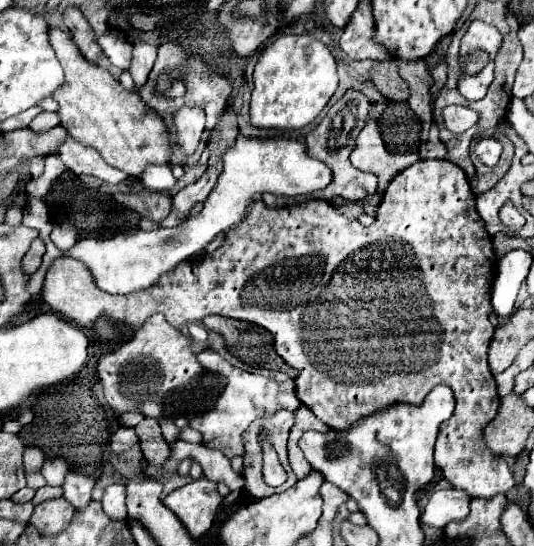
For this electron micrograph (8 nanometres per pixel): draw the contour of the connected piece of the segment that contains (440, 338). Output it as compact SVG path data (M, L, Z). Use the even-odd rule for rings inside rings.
M427 159L427 161L419 161L407 169L403 169L401 173L397 173L393 177L393 181L389 183L383 201L377 209L377 217L375 223L371 227L361 227L355 219L347 219L343 215L337 213L337 209L327 203L327 201L307 201L307 203L299 203L299 205L291 205L291 207L281 207L281 209L271 209L267 207L261 199L255 201L249 207L249 217L239 225L227 231L225 243L215 249L213 253L205 253L203 259L193 257L189 261L179 263L171 273L163 275L153 287L137 291L137 293L129 293L129 295L109 295L105 291L101 291L89 269L67 255L57 257L47 273L45 273L45 281L41 287L41 299L57 313L65 315L67 319L75 321L79 327L93 327L97 315L107 315L111 317L115 323L127 323L133 329L141 327L143 321L153 315L153 313L161 313L169 325L173 327L181 327L183 323L201 323L207 315L223 315L223 317L231 317L231 319L243 319L243 321L251 321L255 325L265 327L273 339L275 339L275 351L279 353L279 357L293 369L297 369L297 377L295 377L295 387L297 387L297 397L301 403L305 403L325 425L329 425L331 429L347 429L353 421L357 421L359 417L365 417L369 413L373 413L375 409L383 409L391 403L411 403L411 405L419 405L425 399L425 393L429 393L435 385L449 385L455 393L455 411L453 415L441 425L437 443L435 443L435 465L443 471L445 479L455 487L455 489L463 489L467 491L471 497L481 497L481 499L491 499L497 493L507 493L515 481L513 475L507 467L507 463L493 455L481 439L481 429L495 417L497 407L499 407L499 397L497 397L497 389L495 389L495 381L493 375L489 371L487 365L487 349L489 349L489 341L493 337L495 327L489 323L489 315L491 315L491 293L489 293L489 283L493 277L493 271L497 269L497 261L493 263L493 247L491 247L491 237L485 231L483 221L479 219L477 211L475 211L475 195L471 193L467 175L463 173L463 169L459 169L457 165L453 165L451 161L445 159ZM461 257L461 269L455 269L457 261Z

